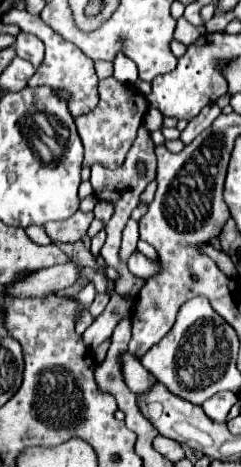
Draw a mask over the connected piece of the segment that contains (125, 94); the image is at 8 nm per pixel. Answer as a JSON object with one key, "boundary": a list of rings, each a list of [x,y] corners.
{"boundary":[[[113,76],[99,80],[99,96],[101,96],[101,100],[95,110],[75,118],[79,138],[85,146],[83,168],[91,168],[93,164],[101,164],[107,168],[119,168],[125,160],[127,150],[131,148],[131,144],[135,140],[139,126],[143,124],[145,112],[149,110],[149,102],[141,92],[131,88],[129,84],[115,80]]]}

